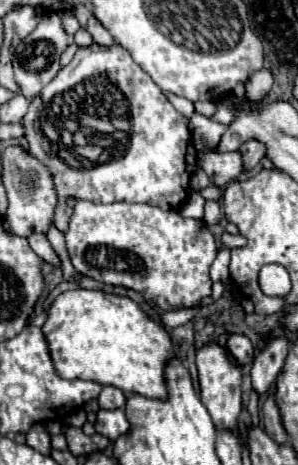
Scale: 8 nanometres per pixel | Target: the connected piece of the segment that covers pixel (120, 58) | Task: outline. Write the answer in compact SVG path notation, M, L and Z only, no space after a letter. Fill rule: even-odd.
M93 44L89 48L79 48L73 60L61 68L43 90L45 92L31 100L23 126L31 156L39 158L53 176L59 200L57 210L65 210L69 198L91 200L95 204L143 202L163 210L179 210L187 202L189 176L197 166L197 150L189 132L189 118L173 108L173 104L163 96L161 88L133 62L131 54L123 46L113 44L105 48ZM77 86L87 86L87 96L81 102L87 104L89 100L95 114L109 114L109 122L113 126L125 126L125 154L111 158L105 164L95 164L81 170L75 170L63 162L51 150L51 140L41 130L45 102L63 96Z

